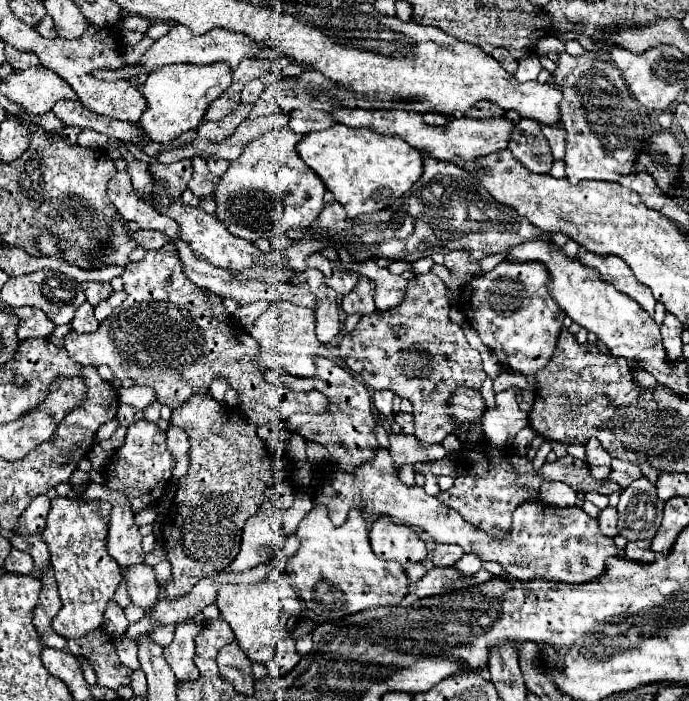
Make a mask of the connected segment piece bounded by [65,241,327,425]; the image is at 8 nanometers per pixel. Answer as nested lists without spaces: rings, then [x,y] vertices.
[[[169,241],[159,251],[147,251],[145,257],[137,263],[129,263],[121,275],[125,283],[125,293],[129,295],[91,335],[81,335],[71,331],[65,337],[65,349],[69,357],[81,365],[109,365],[117,379],[131,377],[137,385],[153,387],[157,391],[157,401],[171,409],[181,407],[191,395],[207,393],[209,385],[223,377],[239,393],[239,409],[255,425],[269,425],[275,421],[285,421],[291,413],[321,413],[327,407],[327,399],[317,391],[311,393],[293,393],[283,387],[275,387],[265,379],[265,373],[253,363],[259,353],[257,341],[237,323],[223,307],[223,297],[209,293],[193,285],[185,273],[181,259],[177,257],[175,245]]]

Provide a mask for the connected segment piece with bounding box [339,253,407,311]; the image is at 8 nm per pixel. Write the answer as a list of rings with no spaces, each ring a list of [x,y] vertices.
[[[341,253],[339,259],[345,269],[353,269],[355,273],[369,277],[375,283],[375,305],[379,311],[391,309],[403,301],[405,291],[401,287],[405,287],[407,281],[401,275],[393,275],[387,267],[379,267],[373,259],[355,261],[351,253]]]

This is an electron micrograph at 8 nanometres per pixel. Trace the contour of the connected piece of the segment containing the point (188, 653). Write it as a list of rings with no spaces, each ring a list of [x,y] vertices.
[[[187,621],[177,625],[175,639],[171,645],[165,647],[165,661],[173,669],[177,681],[195,681],[199,677],[199,671],[193,663],[195,655],[195,635],[201,631],[201,623]]]

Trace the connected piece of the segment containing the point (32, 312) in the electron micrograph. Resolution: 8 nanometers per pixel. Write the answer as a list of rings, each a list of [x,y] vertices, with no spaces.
[[[23,307],[23,309],[9,309],[11,313],[15,313],[21,323],[19,323],[19,339],[33,339],[33,337],[51,337],[51,333],[55,331],[53,321],[49,321],[49,317],[45,317],[39,309],[33,307]]]

